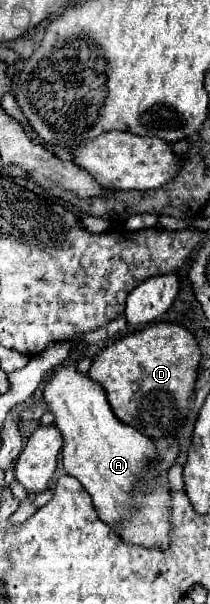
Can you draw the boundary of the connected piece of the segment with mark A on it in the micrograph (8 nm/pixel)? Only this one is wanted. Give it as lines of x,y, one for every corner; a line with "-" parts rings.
66,362
52,372
44,384
42,400
54,416
54,426
62,434
62,466
88,490
98,516
106,524
116,526
126,542
156,548
168,546
168,502
172,494
168,478
156,478
148,490
138,490
134,498
136,480
148,476
146,462
156,458
154,442
114,416
104,388
88,378
88,374
82,374
76,362

